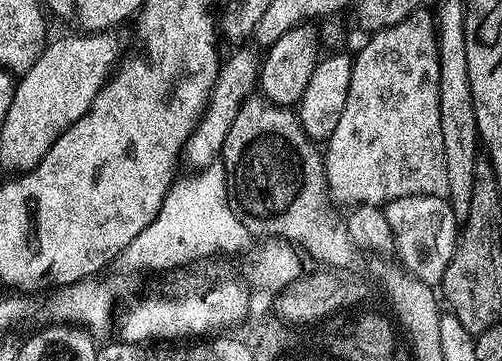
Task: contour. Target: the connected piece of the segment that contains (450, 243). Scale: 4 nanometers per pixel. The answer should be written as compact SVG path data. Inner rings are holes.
M442 195L397 197L386 204L385 210L389 229L395 238L393 251L399 254L402 266L421 281L432 285L442 284L445 269L449 269L449 261L453 261L461 226L450 202Z

